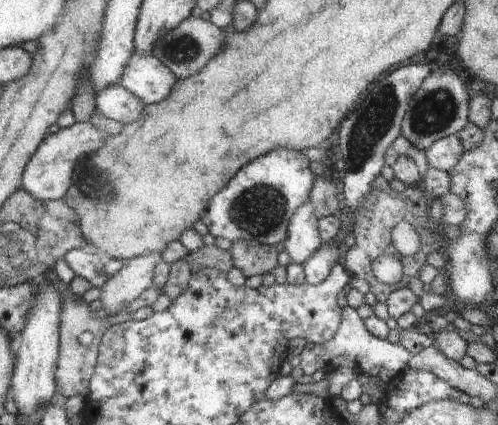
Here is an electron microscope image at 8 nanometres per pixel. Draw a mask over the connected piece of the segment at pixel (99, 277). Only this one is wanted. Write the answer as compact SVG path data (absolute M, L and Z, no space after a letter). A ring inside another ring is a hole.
M86 249L71 250L65 259L75 273L89 280L94 287L104 288L110 276L104 271L104 264L96 251Z

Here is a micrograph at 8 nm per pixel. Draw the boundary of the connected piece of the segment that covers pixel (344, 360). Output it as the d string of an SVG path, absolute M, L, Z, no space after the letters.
M348 306L342 310L341 328L334 334L334 338L324 344L306 343L300 356L299 367L302 368L303 374L311 375L318 370L328 373L330 369L334 370L338 366L352 368L357 373L369 373L372 368L386 368L386 370L401 374L409 368L408 362L412 358L412 354L403 346L370 334L363 319L358 315L357 309Z

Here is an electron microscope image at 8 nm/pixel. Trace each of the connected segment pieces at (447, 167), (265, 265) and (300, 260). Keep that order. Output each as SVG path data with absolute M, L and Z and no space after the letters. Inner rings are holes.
M451 135L434 142L425 154L429 168L450 173L458 166L465 152L464 144L458 136Z
M238 241L232 245L234 264L241 268L244 278L272 273L278 266L278 252L275 246L254 241Z
M312 200L305 202L293 215L284 241L284 248L292 263L303 265L318 250L318 246L323 244L320 218L314 210Z

